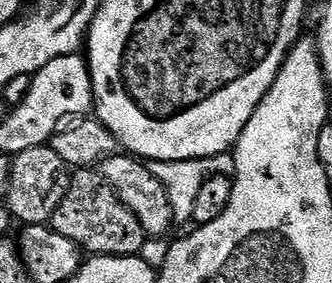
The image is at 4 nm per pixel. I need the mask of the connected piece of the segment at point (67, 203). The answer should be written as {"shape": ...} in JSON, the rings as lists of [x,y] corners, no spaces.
{"shape":[[[89,167],[78,168],[70,176],[67,195],[63,195],[63,203],[59,203],[59,207],[55,207],[55,215],[51,224],[59,231],[59,235],[71,237],[73,242],[80,245],[86,254],[99,257],[132,257],[144,250],[147,240],[139,219],[135,219],[135,215],[131,215],[131,211],[127,211],[127,207],[123,207],[123,203],[100,172]]]}

